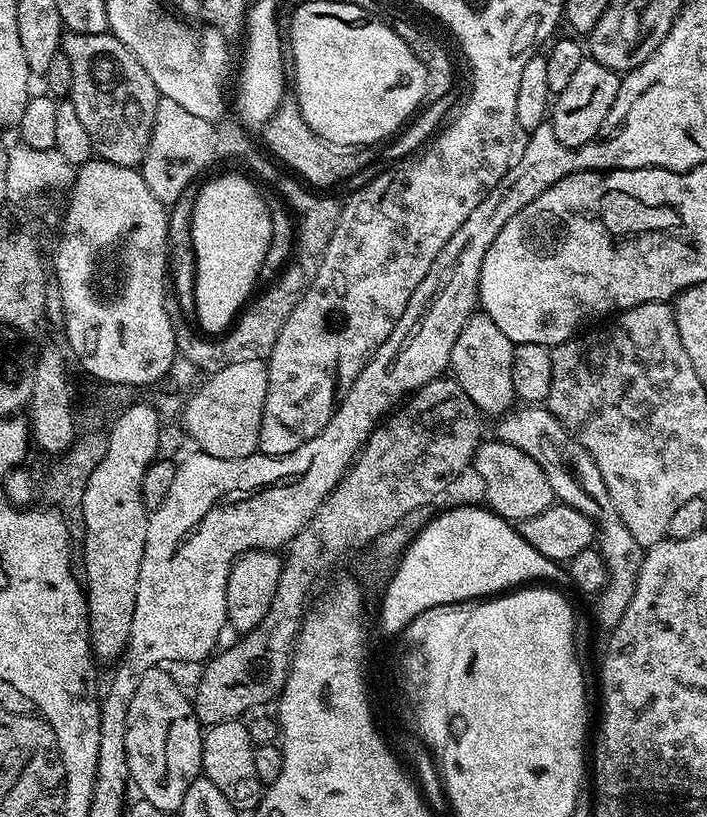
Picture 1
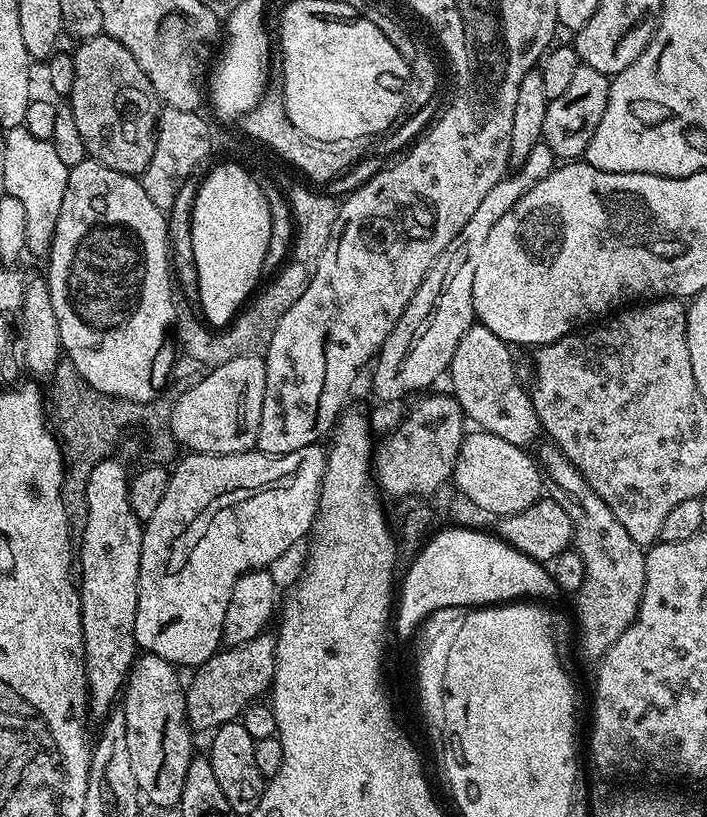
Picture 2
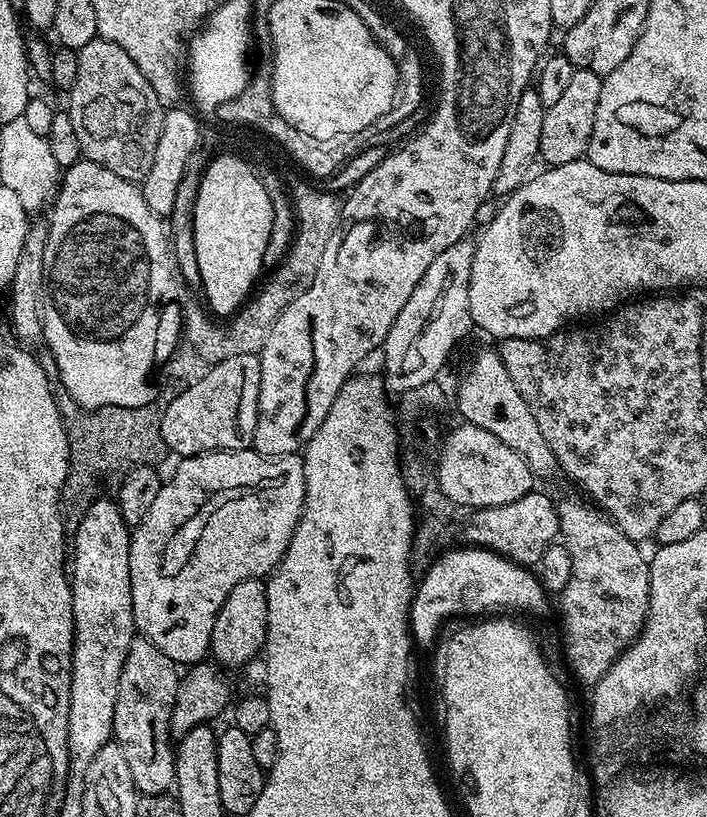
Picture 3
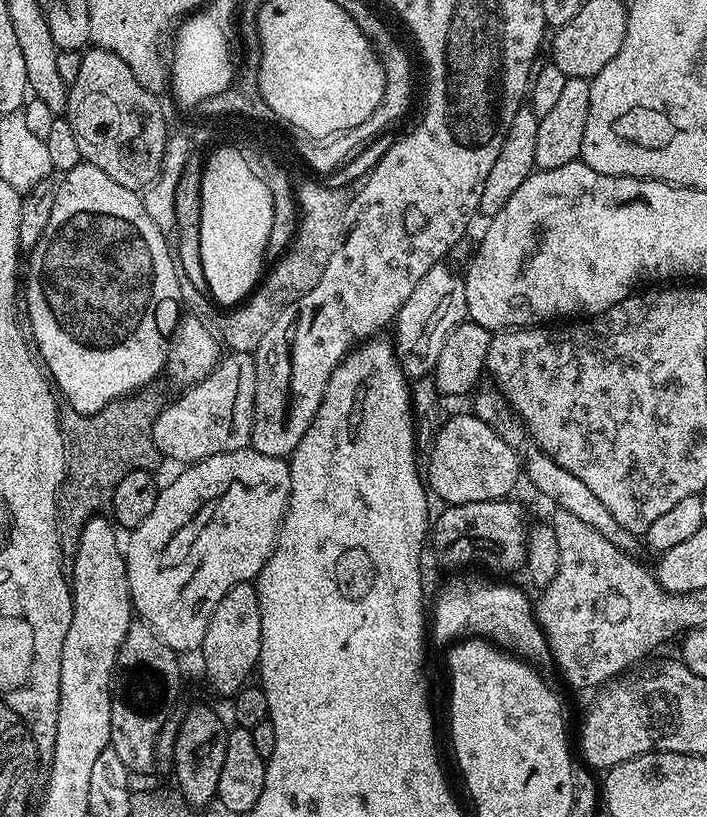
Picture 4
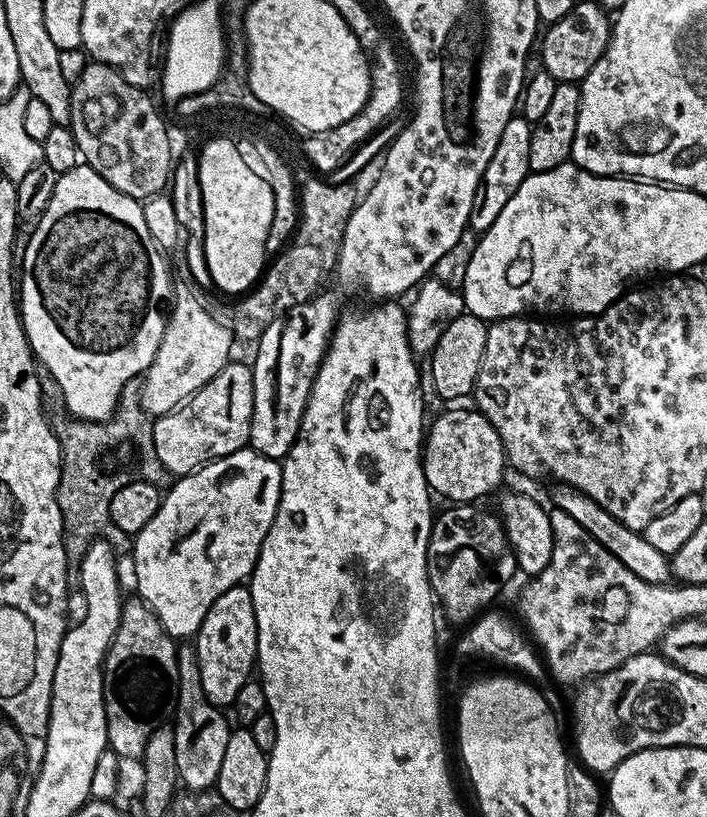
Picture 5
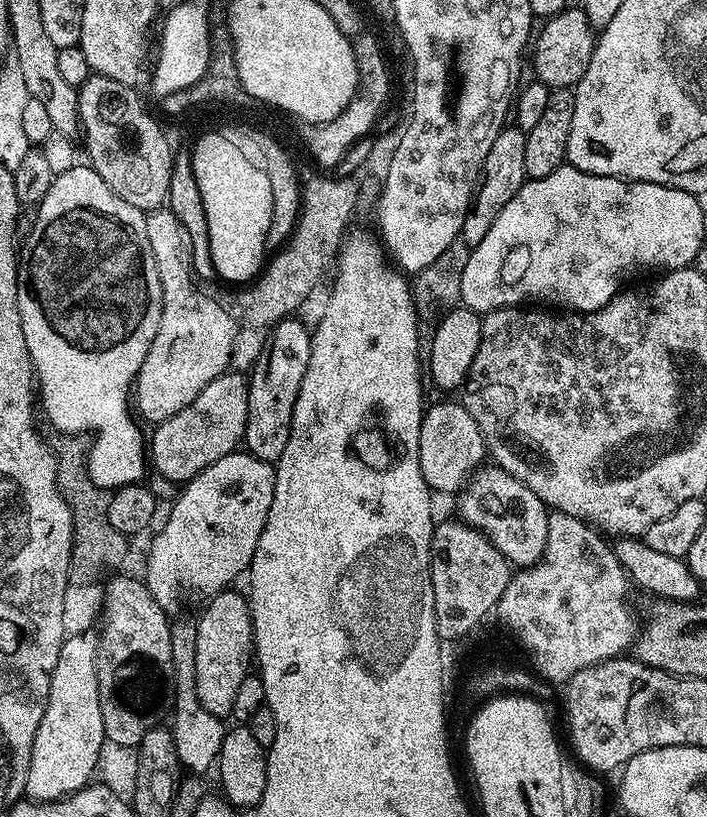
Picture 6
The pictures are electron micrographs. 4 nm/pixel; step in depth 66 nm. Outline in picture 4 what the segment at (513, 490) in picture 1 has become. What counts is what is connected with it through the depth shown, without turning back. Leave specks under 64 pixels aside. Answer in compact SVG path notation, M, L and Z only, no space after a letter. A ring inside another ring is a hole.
M475 414L447 417L433 442L428 464L427 487L442 498L445 505L503 500L522 480L521 457Z

